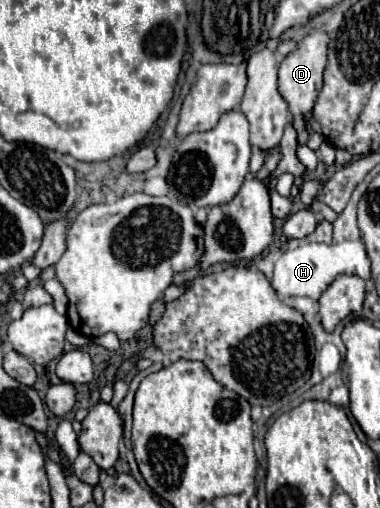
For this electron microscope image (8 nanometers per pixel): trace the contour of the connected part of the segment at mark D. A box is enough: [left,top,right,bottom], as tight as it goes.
[278,32,328,146]

